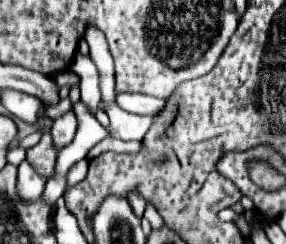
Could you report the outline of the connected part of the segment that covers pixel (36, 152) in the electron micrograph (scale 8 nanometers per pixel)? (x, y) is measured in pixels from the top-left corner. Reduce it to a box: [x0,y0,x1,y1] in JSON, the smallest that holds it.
[27,133,57,179]

